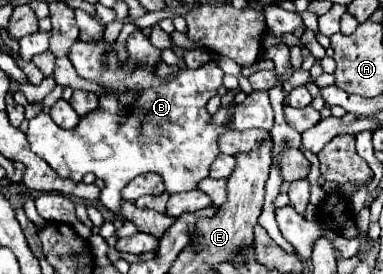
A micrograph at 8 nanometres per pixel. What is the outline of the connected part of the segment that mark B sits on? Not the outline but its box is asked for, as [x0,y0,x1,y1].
[26,31,274,211]

